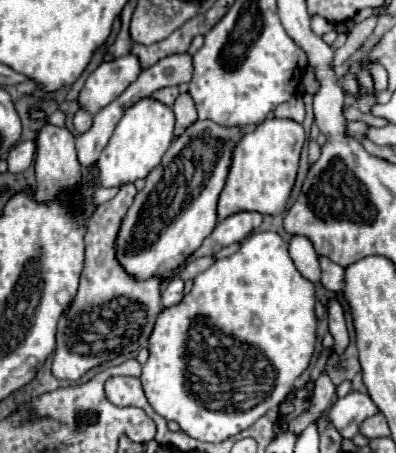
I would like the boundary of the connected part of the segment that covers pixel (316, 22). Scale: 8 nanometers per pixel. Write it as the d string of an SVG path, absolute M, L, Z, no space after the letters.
M313 16L313 18L311 18L311 28L313 28L315 34L323 36L323 34L327 34L329 30L333 30L333 24L329 24L329 22L327 22L325 18L321 18L321 16Z

